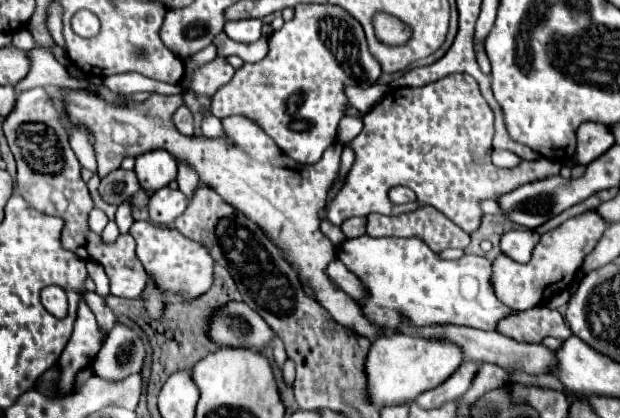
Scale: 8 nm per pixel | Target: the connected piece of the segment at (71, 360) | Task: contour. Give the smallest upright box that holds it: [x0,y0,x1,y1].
[58,298,102,394]

